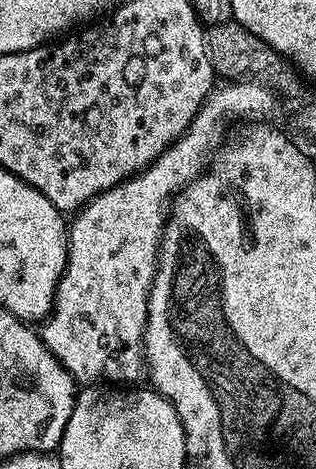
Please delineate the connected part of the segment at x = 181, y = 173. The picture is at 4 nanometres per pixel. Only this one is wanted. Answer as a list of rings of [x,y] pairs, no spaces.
[[[227,81],[222,85],[216,86],[211,94],[207,96],[207,100],[201,105],[201,109],[197,113],[197,117],[193,117],[193,121],[189,125],[189,129],[177,140],[173,145],[169,145],[169,149],[165,149],[165,153],[161,153],[161,157],[157,157],[143,171],[132,175],[130,179],[121,181],[113,189],[103,191],[97,197],[93,197],[87,204],[80,207],[77,214],[70,220],[69,230],[67,233],[67,267],[63,270],[63,276],[59,279],[59,284],[55,290],[55,304],[51,307],[51,314],[41,323],[41,334],[43,344],[49,349],[49,353],[53,353],[53,357],[57,357],[57,361],[65,370],[75,378],[76,384],[79,385],[99,385],[106,381],[111,385],[131,385],[135,378],[145,371],[145,352],[143,349],[143,334],[147,332],[147,298],[151,292],[151,282],[155,276],[155,266],[159,260],[159,238],[163,236],[163,226],[167,223],[167,217],[171,209],[171,201],[193,180],[202,175],[206,171],[207,166],[211,164],[213,152],[224,142],[225,136],[228,134],[227,122],[234,115],[248,115],[246,118],[251,121],[263,121],[275,111],[276,92],[270,87],[259,81]]]

